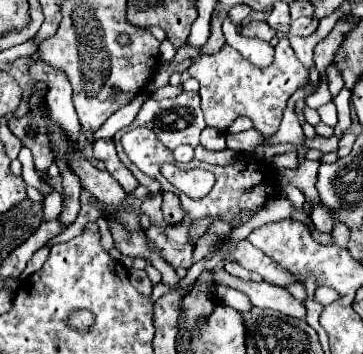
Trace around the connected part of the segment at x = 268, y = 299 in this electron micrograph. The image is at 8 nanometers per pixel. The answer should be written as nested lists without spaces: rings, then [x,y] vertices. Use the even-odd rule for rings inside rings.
[[[212,269],[210,271],[214,285],[228,285],[248,295],[254,307],[268,307],[274,311],[280,311],[284,315],[292,315],[298,319],[306,317],[306,307],[302,301],[296,301],[286,289],[280,289],[276,285],[268,285],[266,281],[246,281],[240,277],[230,275],[226,269]]]

